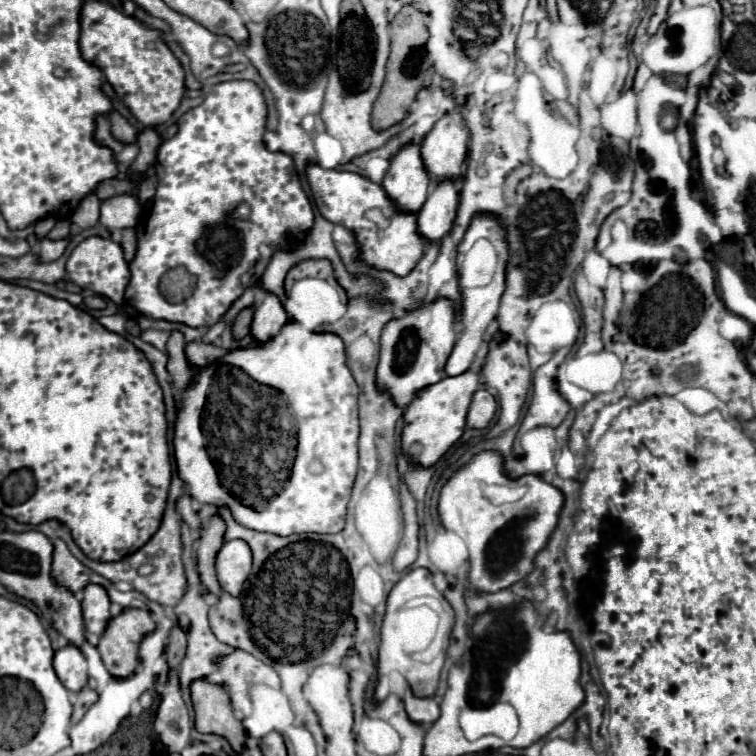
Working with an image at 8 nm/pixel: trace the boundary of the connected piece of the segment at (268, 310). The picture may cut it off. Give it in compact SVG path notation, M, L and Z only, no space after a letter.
M267 294L263 304L255 310L255 318L251 324L251 336L255 340L255 344L265 344L271 338L275 338L275 334L279 334L279 330L287 324L287 314L279 302L279 298L275 294Z

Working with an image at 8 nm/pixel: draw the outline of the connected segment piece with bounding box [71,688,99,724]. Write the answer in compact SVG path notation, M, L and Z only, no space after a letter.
M83 688L81 692L75 694L75 702L73 702L73 716L71 716L71 722L79 722L79 718L83 718L83 714L97 702L97 692L91 690L91 688Z

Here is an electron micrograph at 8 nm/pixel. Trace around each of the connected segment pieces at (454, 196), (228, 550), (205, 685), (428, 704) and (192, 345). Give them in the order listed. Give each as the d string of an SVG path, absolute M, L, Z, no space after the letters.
M451 180L439 182L439 186L433 190L433 194L427 198L427 202L417 214L419 234L429 242L443 240L453 228L457 204L459 192L455 182Z
M229 540L217 554L217 580L221 588L231 594L239 596L243 582L251 572L251 550L243 540Z
M195 680L191 684L191 702L195 710L195 728L203 734L223 736L239 754L245 744L245 730L241 722L235 722L229 692L207 680Z
M405 690L405 694L401 696L405 702L405 710L407 716L413 724L421 724L421 726L429 726L439 718L439 706L433 698L415 698L411 694L411 690Z
M189 342L185 346L185 356L187 356L187 362L193 366L193 368L207 368L211 366L215 360L219 360L221 352L217 346L213 344L203 344L203 342Z

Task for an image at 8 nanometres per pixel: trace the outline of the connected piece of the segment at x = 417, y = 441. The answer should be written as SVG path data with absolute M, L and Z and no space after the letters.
M465 372L461 376L443 378L441 382L417 392L415 400L405 410L405 428L401 434L403 456L411 462L419 462L419 466L431 468L437 460L463 436L465 432L465 416L471 404L471 396L479 388L479 374Z

